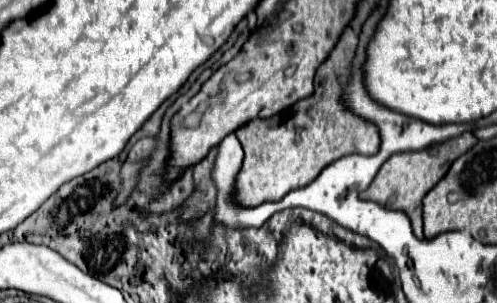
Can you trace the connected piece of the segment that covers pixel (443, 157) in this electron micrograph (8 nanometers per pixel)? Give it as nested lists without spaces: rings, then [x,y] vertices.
[[[466,131],[456,139],[448,139],[444,143],[430,145],[430,147],[426,147],[422,151],[396,153],[382,165],[382,169],[378,171],[378,175],[374,177],[370,187],[360,193],[360,199],[374,201],[374,203],[378,203],[378,205],[382,205],[386,209],[404,211],[410,217],[414,235],[418,239],[422,239],[422,199],[424,199],[424,195],[446,175],[446,171],[450,169],[452,161],[458,159],[460,155],[464,155],[476,143],[478,143],[478,139],[474,137],[474,133]]]

